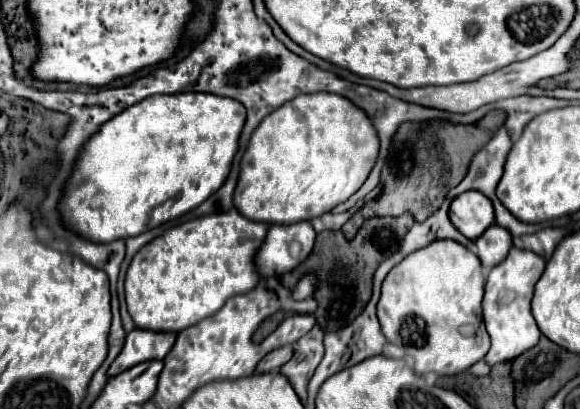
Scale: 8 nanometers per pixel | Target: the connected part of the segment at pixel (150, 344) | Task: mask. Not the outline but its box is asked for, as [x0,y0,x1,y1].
[108,329,176,377]

